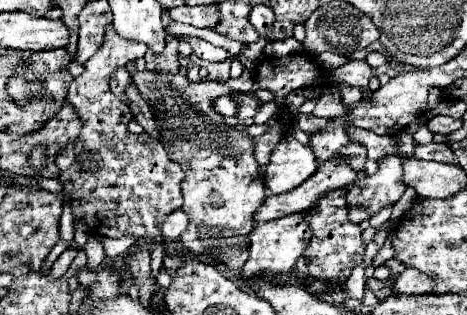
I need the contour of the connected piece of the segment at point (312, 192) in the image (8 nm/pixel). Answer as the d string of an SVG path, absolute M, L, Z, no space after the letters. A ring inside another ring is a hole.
M334 156L318 166L318 172L302 184L302 188L294 188L294 192L286 192L282 196L268 196L258 210L256 222L270 222L290 214L304 212L320 202L328 192L336 188L346 188L356 182L356 172L346 164L342 156Z

